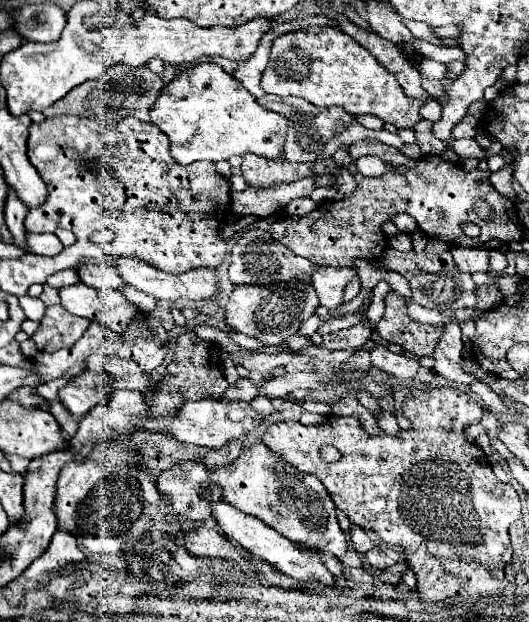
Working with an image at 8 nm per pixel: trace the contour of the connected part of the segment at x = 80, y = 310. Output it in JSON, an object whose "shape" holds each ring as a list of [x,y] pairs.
{"shape":[[[86,284],[60,290],[62,306],[82,318],[102,322],[106,328],[122,334],[140,316],[138,308],[126,300],[120,290],[96,290]]]}

